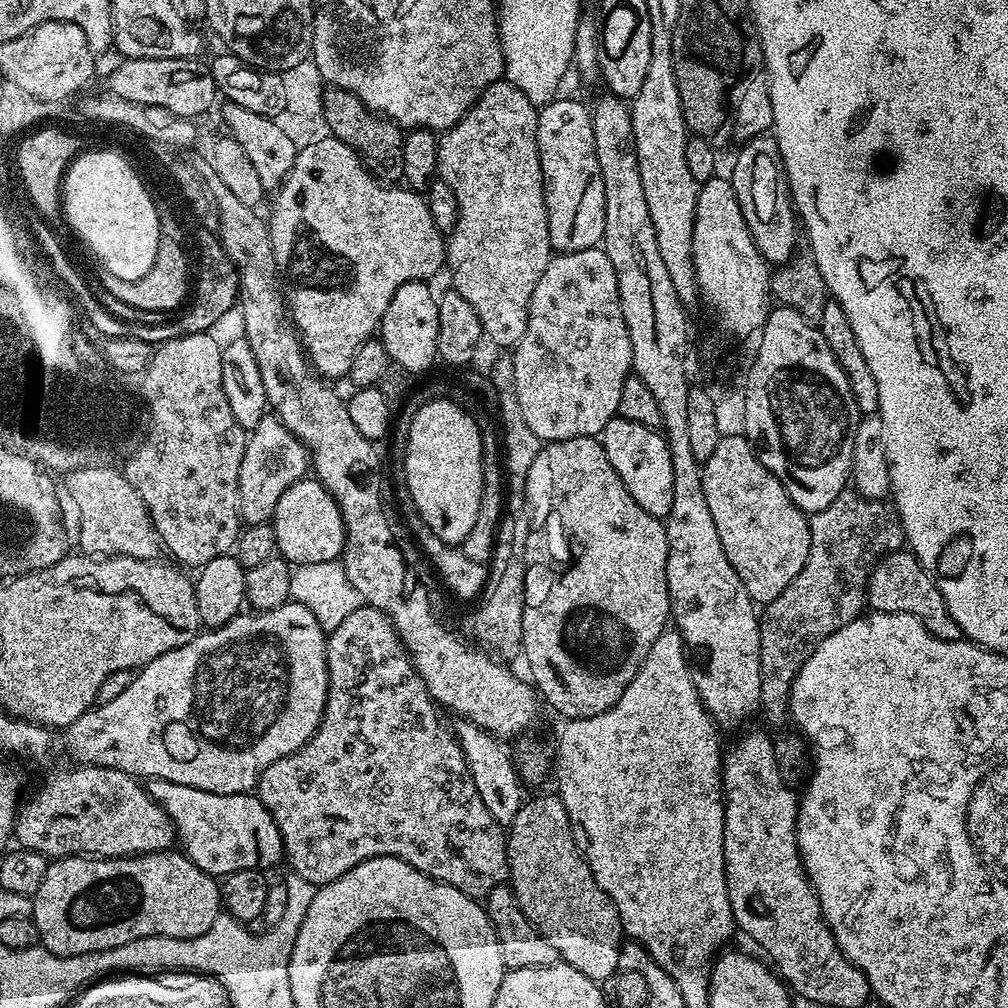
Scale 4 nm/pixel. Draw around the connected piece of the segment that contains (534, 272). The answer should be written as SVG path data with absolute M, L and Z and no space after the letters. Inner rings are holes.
M501 78L495 80L476 99L475 106L453 128L448 129L447 132L439 137L440 145L438 146L438 166L436 171L439 179L444 180L446 186L450 186L450 190L454 190L454 198L458 198L458 222L446 240L446 268L447 271L452 271L451 287L458 294L462 294L462 298L466 298L466 302L470 302L470 306L474 306L474 314L478 314L478 322L482 326L484 336L487 339L492 339L498 347L504 348L500 350L515 349L517 342L522 338L522 334L526 334L530 294L534 294L534 286L538 286L538 278L542 278L542 270L546 270L549 260L554 255L550 246L550 230L548 229L548 219L546 218L542 166L538 158L537 111L537 105L532 104L530 98L526 98L526 94L522 94L522 90L518 90L518 86L511 84L507 78Z

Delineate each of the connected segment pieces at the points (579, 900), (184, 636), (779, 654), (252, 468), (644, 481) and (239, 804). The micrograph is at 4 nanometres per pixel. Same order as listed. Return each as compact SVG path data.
M559 795L525 799L514 822L507 825L506 843L510 887L516 895L522 914L526 914L526 918L542 934L542 938L546 938L546 942L550 942L550 946L558 950L563 963L574 966L574 970L582 970L586 978L597 982L608 981L610 974L614 974L618 966L620 946L625 939L624 927L614 902L601 890L598 882L594 882L594 874L584 861L580 847L576 845L576 834Z
M66 554L62 559L50 567L44 567L46 572L56 572L56 568L64 568L64 572L68 572L68 584L72 584L72 588L76 588L76 592L96 592L96 596L132 596L132 600L136 600L136 604L140 604L140 608L148 608L148 612L152 612L152 616L156 616L156 620L163 620L165 617L175 620L178 624L180 633L180 643L185 645L186 642L192 640L200 626L200 615L197 610L195 583L190 576L182 574L179 567L169 564L166 566L160 564L161 561L148 561L142 559L132 559L129 556L101 557L91 556L88 554Z
M845 490L826 506L826 510L811 513L810 554L806 558L806 566L798 570L798 578L778 594L763 609L760 621L760 712L772 724L780 724L788 716L788 695L792 689L792 679L798 670L814 654L823 640L830 638L834 630L842 630L850 622L854 622L866 608L866 591L868 575L872 568L884 556L901 551L905 543L904 527L893 509L879 500L867 500L854 490Z
M266 414L247 433L242 454L242 466L238 466L238 510L245 525L271 521L278 498L294 482L305 479L310 468L310 457L304 444L274 414Z
M617 418L604 427L602 443L610 466L618 470L618 478L622 478L626 490L630 490L630 498L651 516L668 517L674 494L674 470L668 441L663 435L657 429Z
M165 780L147 781L146 789L170 818L184 855L207 876L223 878L251 868L269 870L279 860L281 863L284 856L282 834L259 796L246 792L214 794L210 790L178 786L178 782Z

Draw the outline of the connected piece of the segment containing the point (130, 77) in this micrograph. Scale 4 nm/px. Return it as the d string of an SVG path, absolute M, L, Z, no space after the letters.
M127 58L121 59L120 68L116 68L108 76L107 91L114 96L126 98L126 102L134 104L145 104L146 106L160 106L162 110L168 110L175 116L186 116L197 118L203 112L208 112L212 108L212 103L218 100L216 83L212 77L211 67L207 63L203 64L203 59L193 58Z

